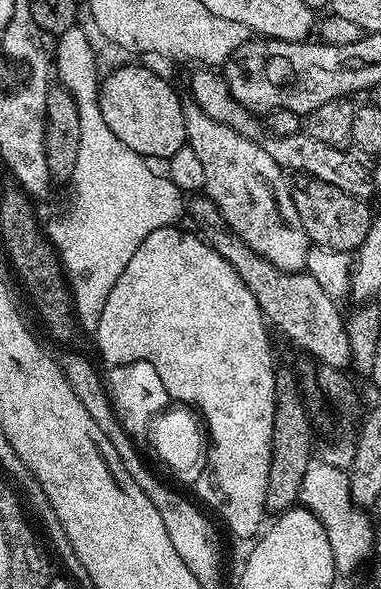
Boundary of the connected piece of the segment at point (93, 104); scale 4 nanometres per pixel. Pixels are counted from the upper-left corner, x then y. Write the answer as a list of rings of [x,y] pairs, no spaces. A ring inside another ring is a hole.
[[[77,24],[73,28],[69,28],[66,30],[65,33],[58,35],[54,39],[55,42],[55,54],[53,50],[53,70],[55,73],[55,70],[57,73],[59,73],[59,78],[57,78],[58,85],[64,86],[65,89],[73,96],[73,100],[77,100],[77,117],[81,119],[81,144],[77,144],[77,168],[73,168],[73,176],[69,180],[69,186],[72,186],[75,191],[71,194],[71,207],[67,210],[67,218],[59,218],[56,220],[55,223],[52,224],[51,230],[49,226],[49,242],[52,247],[55,246],[57,249],[59,249],[59,258],[61,261],[63,261],[63,270],[65,273],[67,273],[67,282],[66,285],[69,287],[71,292],[71,305],[75,307],[75,320],[79,323],[80,327],[84,331],[87,332],[94,332],[97,328],[97,324],[101,320],[101,312],[105,312],[105,300],[109,300],[109,292],[113,292],[113,284],[117,284],[117,276],[121,276],[121,272],[125,272],[126,266],[129,265],[129,260],[133,256],[133,252],[137,252],[137,248],[141,248],[141,240],[145,240],[145,236],[149,236],[149,232],[153,232],[157,228],[165,228],[166,226],[173,226],[176,225],[180,220],[179,217],[184,217],[185,214],[185,194],[184,191],[181,191],[177,188],[177,184],[173,184],[170,180],[170,178],[164,176],[162,173],[159,174],[157,171],[154,170],[152,163],[148,161],[148,159],[144,158],[142,154],[138,154],[137,152],[133,152],[133,148],[129,148],[129,144],[121,144],[121,140],[117,140],[117,136],[113,136],[113,132],[111,129],[109,129],[109,124],[105,124],[105,116],[101,116],[101,104],[99,103],[99,84],[101,81],[101,73],[99,74],[99,58],[97,55],[95,55],[95,46],[93,43],[91,43],[91,38],[89,35],[86,34],[85,31],[82,30],[82,25]]]

